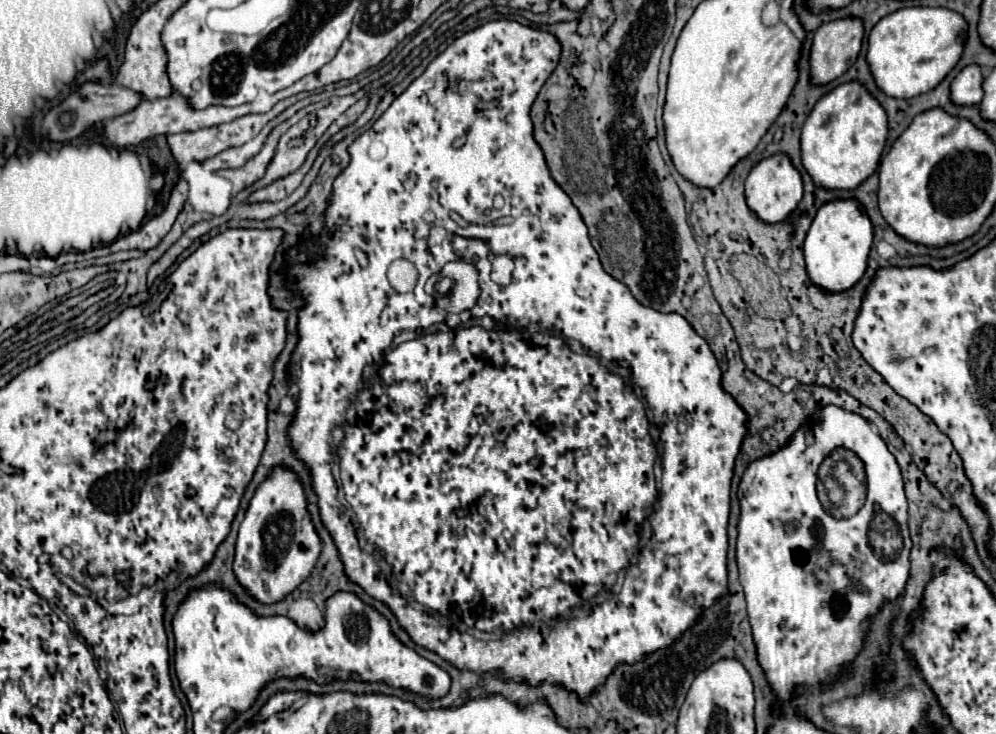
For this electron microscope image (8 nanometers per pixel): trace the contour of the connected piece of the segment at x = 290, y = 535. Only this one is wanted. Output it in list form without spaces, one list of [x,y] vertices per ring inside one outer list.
[[[280,464],[270,470],[250,500],[236,540],[234,574],[248,594],[262,604],[274,604],[292,592],[312,572],[320,556],[322,540],[312,524],[306,500],[298,474]]]

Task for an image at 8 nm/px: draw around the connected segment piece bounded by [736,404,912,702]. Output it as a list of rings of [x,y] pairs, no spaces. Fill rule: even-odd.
[[[834,404],[822,406],[810,422],[804,422],[782,450],[748,464],[740,488],[740,522],[736,562],[740,584],[748,602],[748,618],[754,632],[760,666],[766,672],[776,696],[786,702],[796,686],[818,686],[836,678],[842,664],[852,662],[862,648],[866,618],[874,614],[884,600],[902,594],[908,580],[908,554],[912,540],[908,534],[908,502],[904,480],[896,458],[876,428],[860,414]],[[844,446],[858,454],[866,468],[868,496],[856,516],[836,520],[826,514],[816,496],[816,470],[834,448]],[[874,506],[886,510],[906,538],[906,550],[898,562],[878,562],[866,542],[866,526]],[[818,554],[832,554],[842,564],[856,560],[852,576],[852,594],[834,594],[818,588],[814,566]]]

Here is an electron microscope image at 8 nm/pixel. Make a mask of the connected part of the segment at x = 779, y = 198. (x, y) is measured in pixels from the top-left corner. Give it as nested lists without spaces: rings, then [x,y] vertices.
[[[774,154],[770,158],[764,158],[750,170],[746,178],[746,202],[750,210],[754,210],[764,222],[774,224],[786,220],[800,200],[802,200],[802,176],[790,162],[788,154]]]

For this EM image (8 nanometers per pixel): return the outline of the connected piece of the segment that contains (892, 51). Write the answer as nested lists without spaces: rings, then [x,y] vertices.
[[[902,8],[882,18],[868,38],[868,64],[876,84],[894,98],[914,98],[934,86],[962,58],[966,20],[950,8]]]

